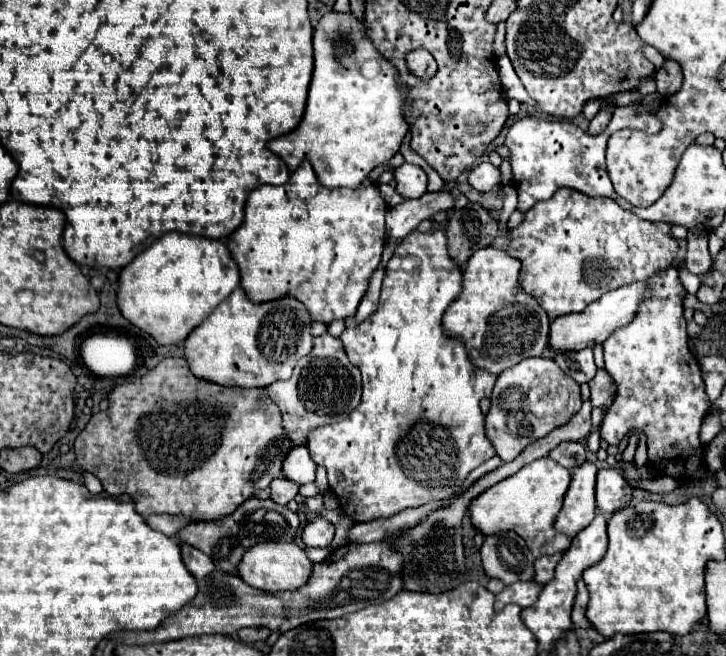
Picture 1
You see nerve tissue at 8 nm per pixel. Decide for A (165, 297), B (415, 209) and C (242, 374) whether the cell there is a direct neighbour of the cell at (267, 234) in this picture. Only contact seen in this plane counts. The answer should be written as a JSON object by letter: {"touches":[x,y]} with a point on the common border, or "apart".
{"A":{"touches":[234,261]},"B":{"touches":[385,225]},"C":{"touches":[277,299]}}

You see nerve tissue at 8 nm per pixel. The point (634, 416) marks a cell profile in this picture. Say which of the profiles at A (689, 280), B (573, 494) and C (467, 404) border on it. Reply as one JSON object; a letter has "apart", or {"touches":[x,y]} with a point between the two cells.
{"A":{"touches":[680,278]},"B":"apart","C":"apart"}

